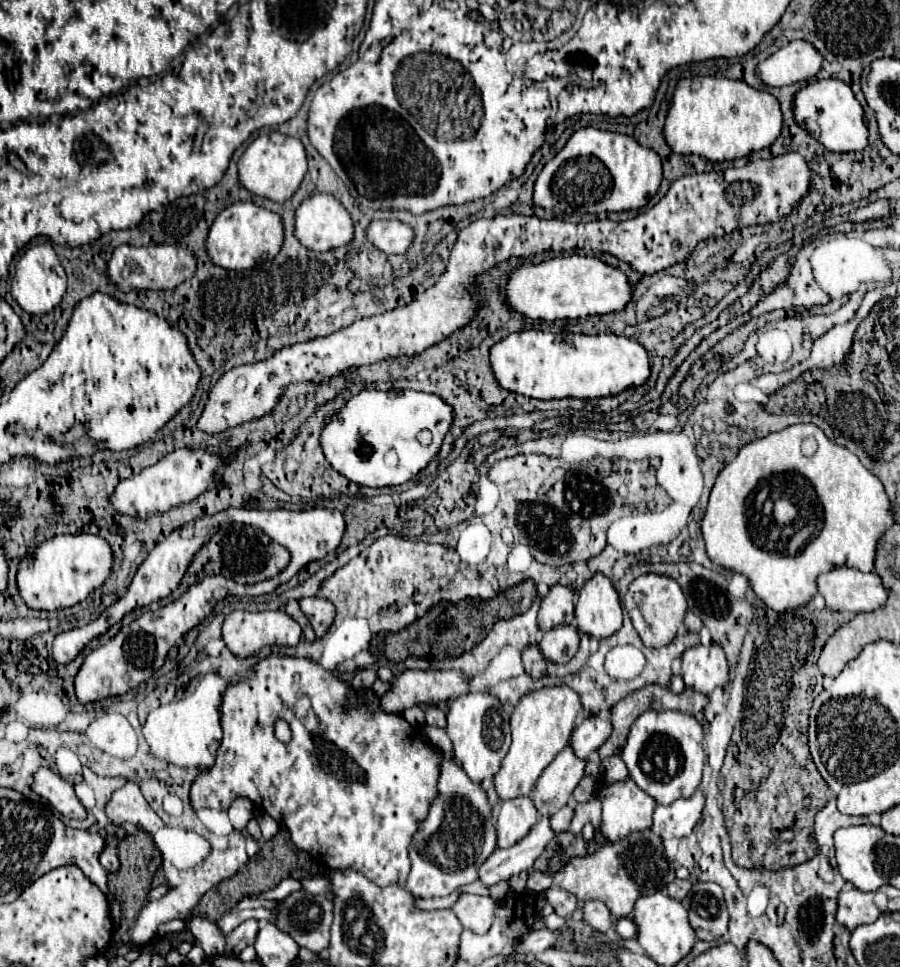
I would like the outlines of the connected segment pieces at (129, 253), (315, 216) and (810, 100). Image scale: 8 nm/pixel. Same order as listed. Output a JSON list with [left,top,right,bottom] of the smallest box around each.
[[108,245,196,291],[296,193,354,251],[796,79,868,153]]

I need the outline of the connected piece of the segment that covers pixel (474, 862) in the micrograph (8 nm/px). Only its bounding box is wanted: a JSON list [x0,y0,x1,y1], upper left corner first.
[404,759,496,897]

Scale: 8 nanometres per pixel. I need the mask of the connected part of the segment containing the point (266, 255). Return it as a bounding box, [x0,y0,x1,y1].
[208,201,284,269]

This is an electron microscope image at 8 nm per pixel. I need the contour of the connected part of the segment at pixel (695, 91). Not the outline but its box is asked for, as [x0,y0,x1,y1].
[664,77,782,161]

